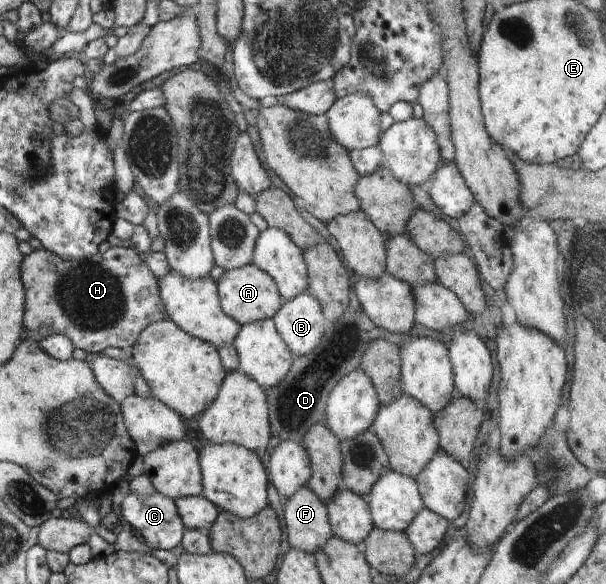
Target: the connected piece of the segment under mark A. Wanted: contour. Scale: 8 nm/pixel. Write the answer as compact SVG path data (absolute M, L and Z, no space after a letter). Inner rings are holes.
M253 263L243 266L243 268L224 270L221 279L216 283L223 312L241 326L273 319L283 303L273 278L266 272L259 270Z

